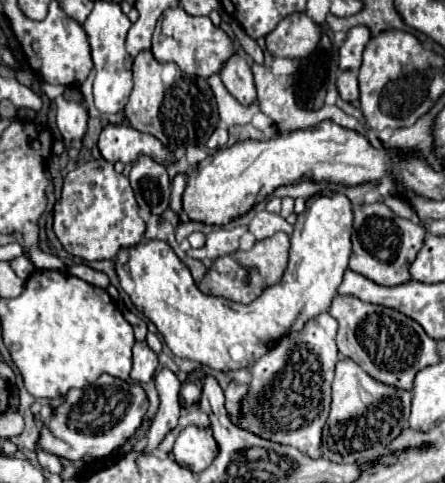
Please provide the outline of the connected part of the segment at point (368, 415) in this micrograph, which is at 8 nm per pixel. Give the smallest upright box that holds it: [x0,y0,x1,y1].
[321,359,411,463]

